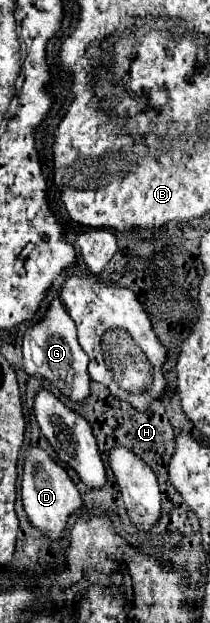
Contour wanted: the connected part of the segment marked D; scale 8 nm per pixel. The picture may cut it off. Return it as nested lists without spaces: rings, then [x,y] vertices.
[[[31,445],[25,453],[23,477],[21,477],[21,499],[23,499],[23,507],[25,507],[29,521],[35,527],[43,529],[53,539],[61,537],[69,515],[81,507],[79,491],[75,483],[71,481],[71,477],[67,475],[67,471],[59,467],[45,449],[35,447],[35,445]]]

